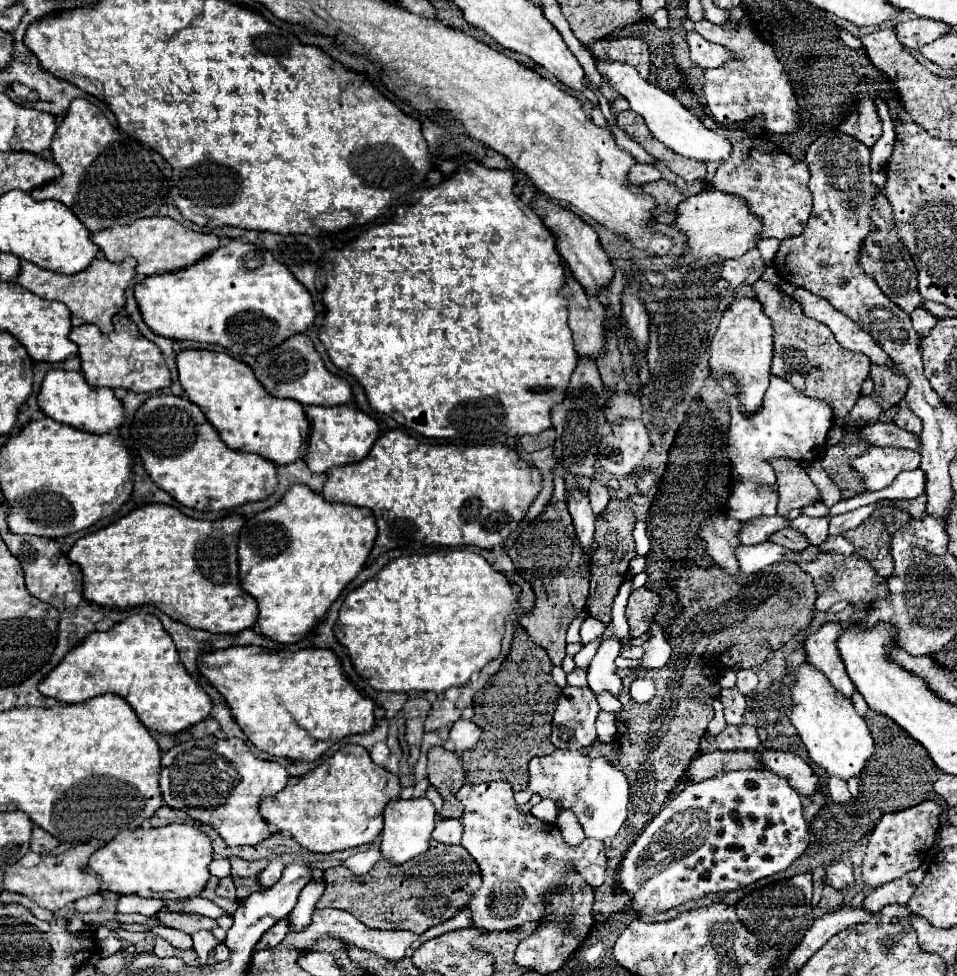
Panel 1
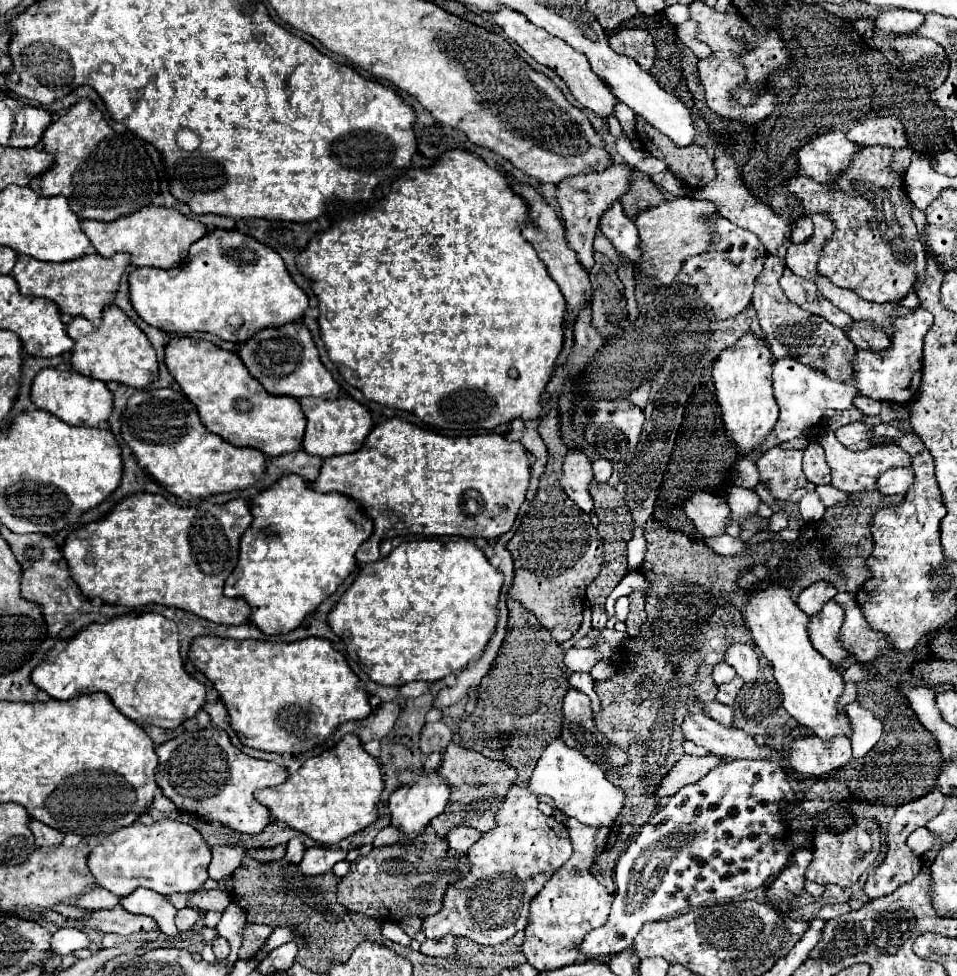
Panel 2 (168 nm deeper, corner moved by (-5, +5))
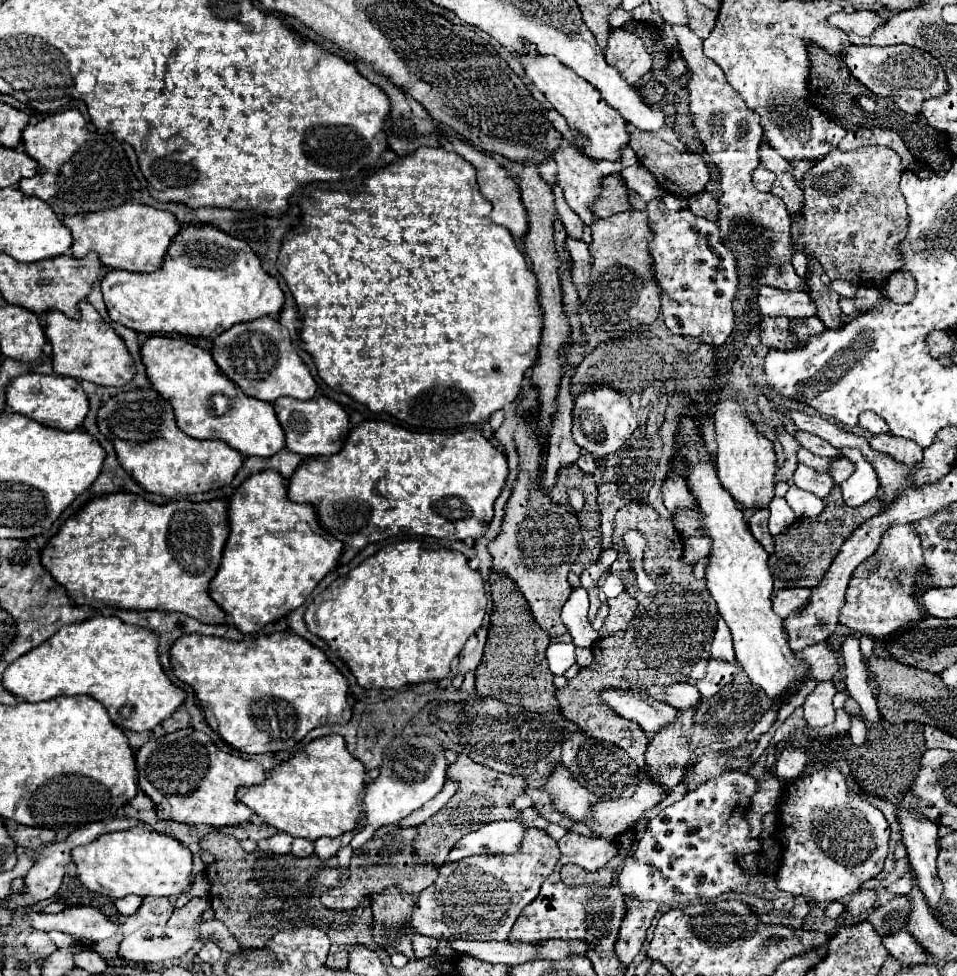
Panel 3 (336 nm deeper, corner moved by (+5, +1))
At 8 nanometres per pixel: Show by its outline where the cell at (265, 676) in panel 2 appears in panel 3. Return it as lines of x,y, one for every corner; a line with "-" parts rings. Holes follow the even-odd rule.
289,631
257,635
247,641
229,641
199,633
183,635
171,647
171,667
179,681
193,687
207,725
219,733
227,745
241,753
253,755
291,749
311,729
319,725
343,725
353,713
347,701
347,679
329,663
321,649

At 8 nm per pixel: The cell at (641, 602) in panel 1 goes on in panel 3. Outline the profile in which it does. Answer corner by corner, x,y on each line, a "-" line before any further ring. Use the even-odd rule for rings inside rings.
627,591
619,593
615,599
609,599
607,603
609,603
609,615
607,615
603,627
599,629
601,637
605,637
607,633
621,631
623,627
629,627
629,621
635,615
635,609
637,609
635,599

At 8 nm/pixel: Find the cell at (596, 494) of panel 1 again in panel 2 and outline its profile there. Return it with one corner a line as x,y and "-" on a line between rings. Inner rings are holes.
595,459
593,461
593,477
595,477
595,481
599,481
599,483
609,481
611,471
613,471
613,467
607,463
607,459

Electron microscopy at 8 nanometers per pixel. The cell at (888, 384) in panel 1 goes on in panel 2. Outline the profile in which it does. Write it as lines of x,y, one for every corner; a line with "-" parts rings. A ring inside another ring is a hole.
853,323
853,329
847,331
847,337
859,347
875,353
883,353
891,347
889,337
883,337
881,331
871,327
869,323

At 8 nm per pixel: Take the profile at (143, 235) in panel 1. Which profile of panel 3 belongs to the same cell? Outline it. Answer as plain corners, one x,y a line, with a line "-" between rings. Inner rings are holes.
123,203
123,207
115,207
111,211
95,211
87,215
69,215
63,217
63,223
71,229
71,255
75,259
95,251
105,267
137,273
157,271
163,265
163,255
171,239
181,229
175,215
141,203

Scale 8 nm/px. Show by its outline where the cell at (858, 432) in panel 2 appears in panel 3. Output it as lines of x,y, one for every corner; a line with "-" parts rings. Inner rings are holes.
797,431
795,433
795,439
805,447
809,449
811,453
815,455
821,455
821,457
831,457
831,455
841,455
839,449
835,449
833,445
829,445
827,441
823,441
821,437
813,435
813,433
805,433
805,431

